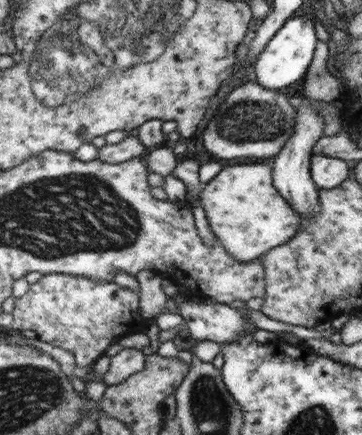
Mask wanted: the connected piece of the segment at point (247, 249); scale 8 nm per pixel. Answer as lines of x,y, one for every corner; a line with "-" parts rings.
263,163
227,165
198,194
209,228
238,261
261,258
272,248
287,243
302,225
299,214
273,188
271,172
272,167

